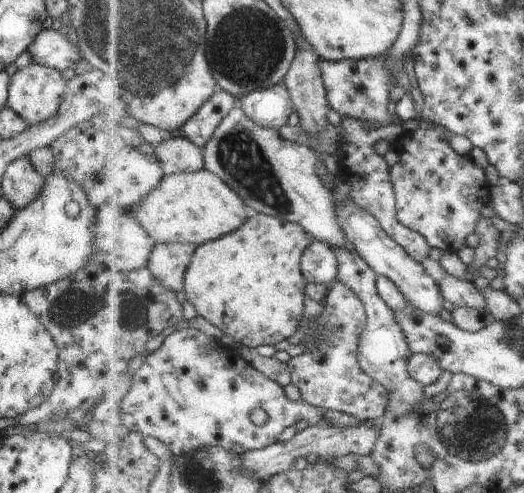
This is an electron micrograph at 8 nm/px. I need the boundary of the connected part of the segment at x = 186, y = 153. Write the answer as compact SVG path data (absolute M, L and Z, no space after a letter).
M180 134L153 147L166 175L194 173L206 168L204 149Z

